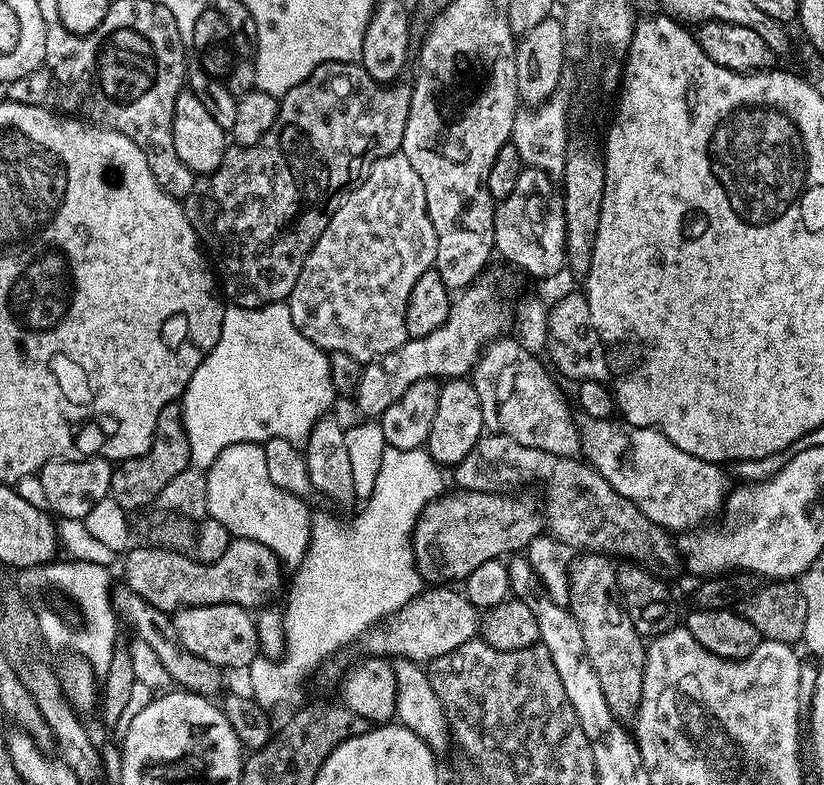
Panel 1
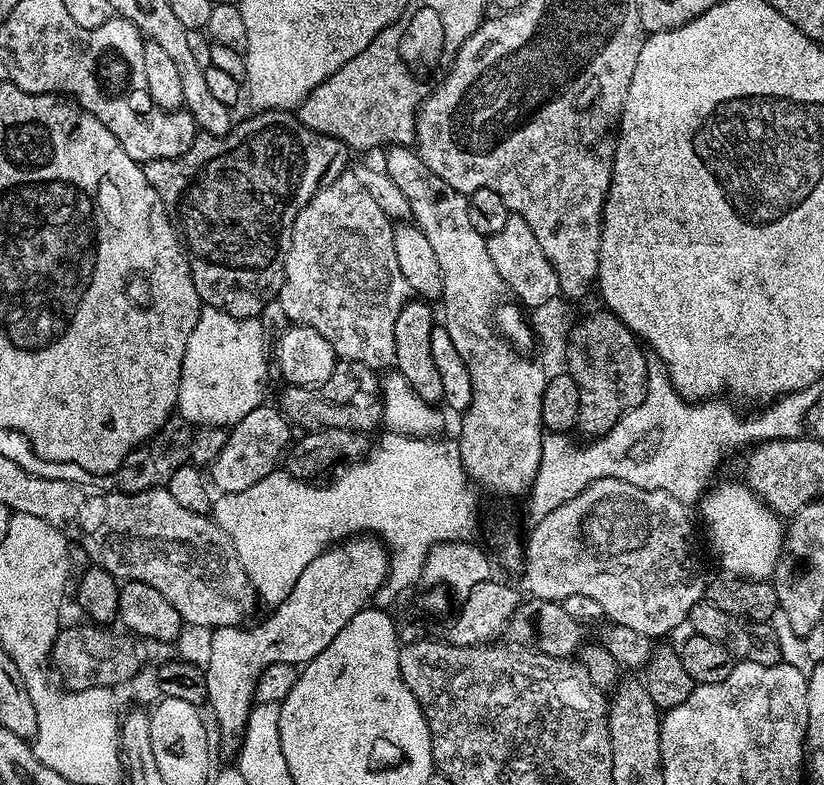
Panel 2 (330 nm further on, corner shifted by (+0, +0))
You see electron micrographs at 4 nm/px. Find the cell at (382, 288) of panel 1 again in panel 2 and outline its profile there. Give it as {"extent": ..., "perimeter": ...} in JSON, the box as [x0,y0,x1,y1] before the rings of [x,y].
{"extent":[278,174,410,370],"perimeter":[[[345,174],[334,182],[325,184],[323,188],[318,190],[318,194],[314,194],[314,198],[310,198],[310,202],[306,202],[306,206],[302,206],[298,218],[294,218],[294,226],[290,234],[290,246],[284,263],[284,281],[278,297],[282,302],[282,310],[286,310],[288,319],[292,324],[305,324],[318,330],[334,346],[336,355],[341,361],[357,360],[359,364],[364,364],[373,370],[388,370],[395,365],[394,322],[398,322],[398,314],[402,314],[402,310],[408,305],[410,299],[406,274],[402,274],[402,266],[398,266],[398,254],[394,250],[393,227],[393,221],[382,210],[382,206],[378,206],[378,202],[374,202],[374,198],[370,198],[370,194],[358,183],[355,175]]]}

